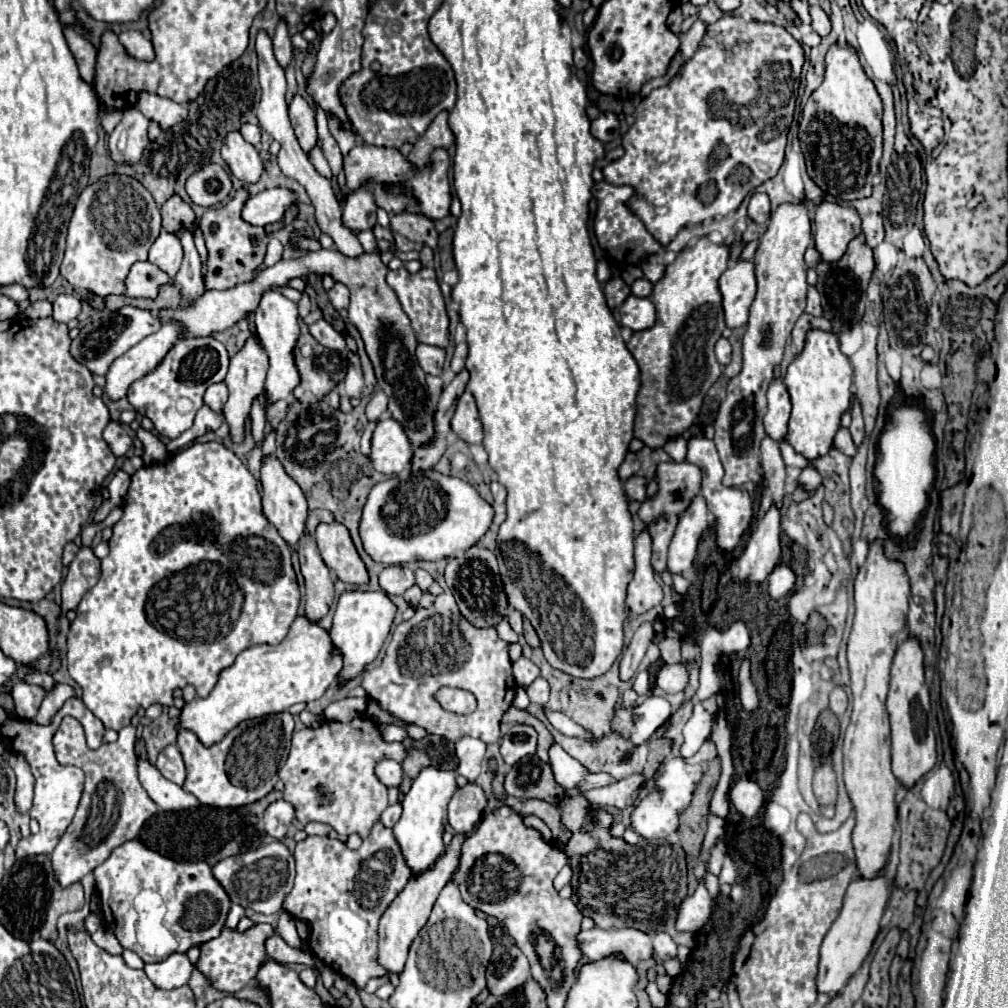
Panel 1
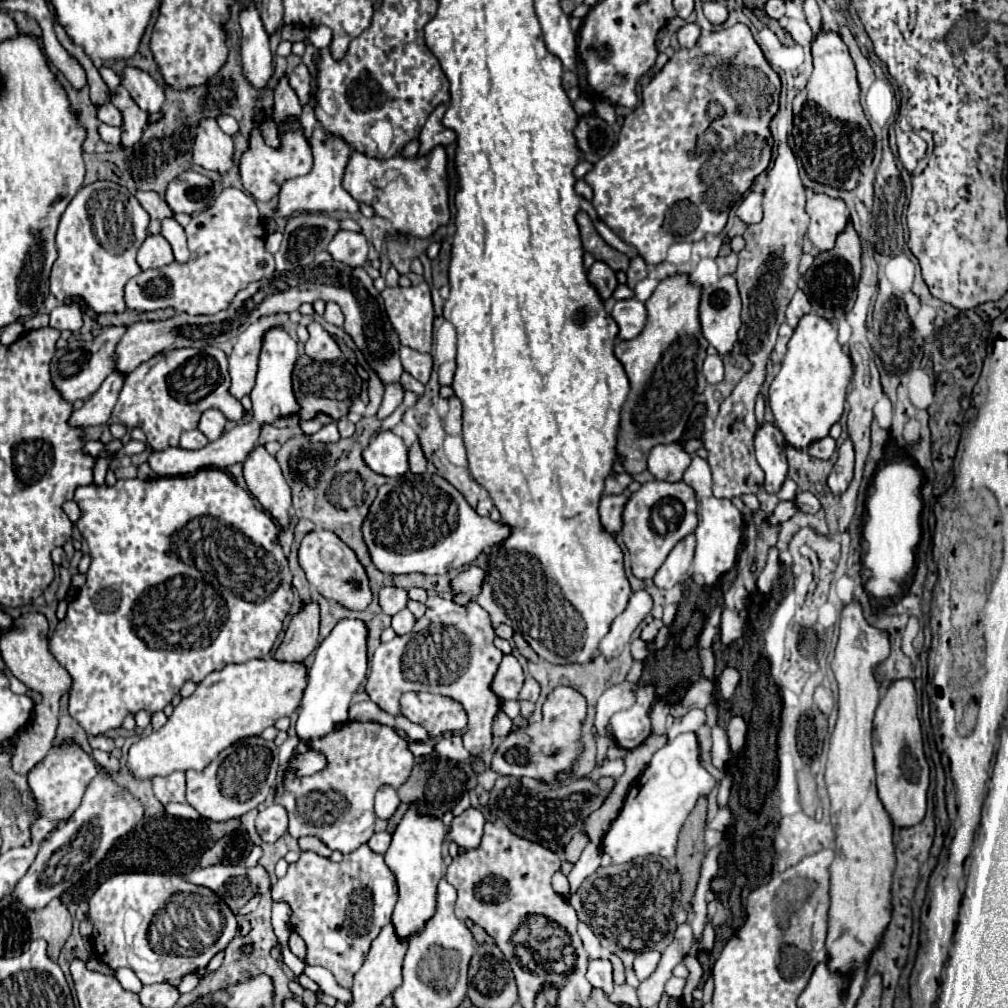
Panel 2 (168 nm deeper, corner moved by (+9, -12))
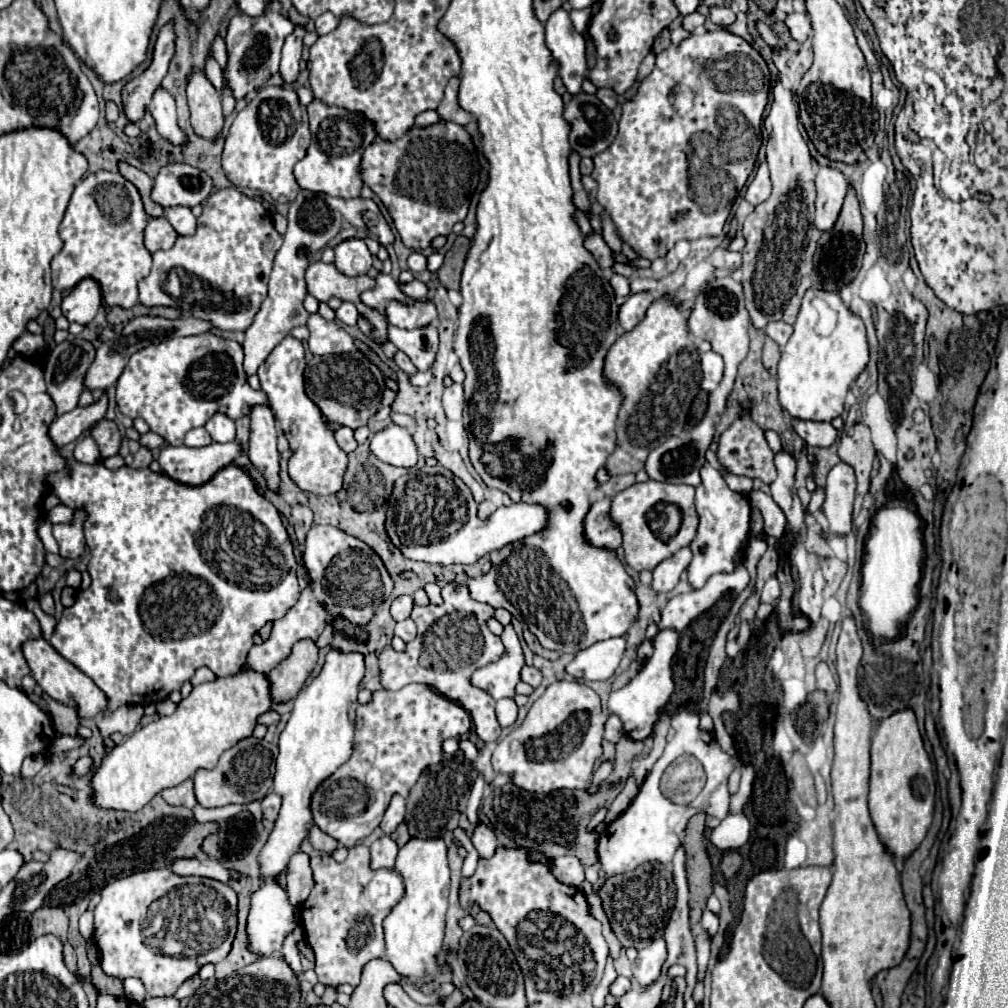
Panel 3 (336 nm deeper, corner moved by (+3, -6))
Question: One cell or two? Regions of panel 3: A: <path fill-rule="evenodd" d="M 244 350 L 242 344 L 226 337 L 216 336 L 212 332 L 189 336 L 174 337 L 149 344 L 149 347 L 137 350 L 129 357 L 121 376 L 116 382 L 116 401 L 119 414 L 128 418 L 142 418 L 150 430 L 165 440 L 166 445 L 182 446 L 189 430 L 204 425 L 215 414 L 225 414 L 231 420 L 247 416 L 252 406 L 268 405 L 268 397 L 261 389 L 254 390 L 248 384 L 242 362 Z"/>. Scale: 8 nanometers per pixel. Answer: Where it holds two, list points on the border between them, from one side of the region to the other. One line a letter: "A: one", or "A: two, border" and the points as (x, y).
A: one

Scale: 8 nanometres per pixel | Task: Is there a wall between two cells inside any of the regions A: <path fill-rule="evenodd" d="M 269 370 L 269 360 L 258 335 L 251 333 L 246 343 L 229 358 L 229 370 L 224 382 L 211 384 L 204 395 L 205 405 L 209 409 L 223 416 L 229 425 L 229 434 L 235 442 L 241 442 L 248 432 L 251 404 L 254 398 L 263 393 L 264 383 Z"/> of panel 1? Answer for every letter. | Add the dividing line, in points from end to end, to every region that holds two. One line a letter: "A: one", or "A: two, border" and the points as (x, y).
A: two, border (224, 381), (228, 395), (222, 410), (223, 415)

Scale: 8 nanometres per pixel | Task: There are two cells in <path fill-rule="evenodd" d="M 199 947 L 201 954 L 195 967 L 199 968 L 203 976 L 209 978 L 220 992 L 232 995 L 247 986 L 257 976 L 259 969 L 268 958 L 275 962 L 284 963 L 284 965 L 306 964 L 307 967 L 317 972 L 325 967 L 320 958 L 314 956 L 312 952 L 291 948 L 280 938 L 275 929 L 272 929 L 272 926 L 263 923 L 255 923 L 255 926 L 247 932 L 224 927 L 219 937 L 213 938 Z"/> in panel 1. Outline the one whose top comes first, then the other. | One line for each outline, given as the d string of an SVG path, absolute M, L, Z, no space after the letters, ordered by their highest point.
M255 923L247 932L224 927L219 937L199 946L201 954L195 967L199 968L203 976L209 978L220 992L235 995L257 976L259 969L268 959L264 941L268 936L276 934L272 926L263 923Z
M278 934L268 936L264 941L264 947L269 959L284 963L284 965L292 963L306 964L307 967L317 972L323 970L325 967L325 964L321 962L320 958L314 956L312 952L291 948Z

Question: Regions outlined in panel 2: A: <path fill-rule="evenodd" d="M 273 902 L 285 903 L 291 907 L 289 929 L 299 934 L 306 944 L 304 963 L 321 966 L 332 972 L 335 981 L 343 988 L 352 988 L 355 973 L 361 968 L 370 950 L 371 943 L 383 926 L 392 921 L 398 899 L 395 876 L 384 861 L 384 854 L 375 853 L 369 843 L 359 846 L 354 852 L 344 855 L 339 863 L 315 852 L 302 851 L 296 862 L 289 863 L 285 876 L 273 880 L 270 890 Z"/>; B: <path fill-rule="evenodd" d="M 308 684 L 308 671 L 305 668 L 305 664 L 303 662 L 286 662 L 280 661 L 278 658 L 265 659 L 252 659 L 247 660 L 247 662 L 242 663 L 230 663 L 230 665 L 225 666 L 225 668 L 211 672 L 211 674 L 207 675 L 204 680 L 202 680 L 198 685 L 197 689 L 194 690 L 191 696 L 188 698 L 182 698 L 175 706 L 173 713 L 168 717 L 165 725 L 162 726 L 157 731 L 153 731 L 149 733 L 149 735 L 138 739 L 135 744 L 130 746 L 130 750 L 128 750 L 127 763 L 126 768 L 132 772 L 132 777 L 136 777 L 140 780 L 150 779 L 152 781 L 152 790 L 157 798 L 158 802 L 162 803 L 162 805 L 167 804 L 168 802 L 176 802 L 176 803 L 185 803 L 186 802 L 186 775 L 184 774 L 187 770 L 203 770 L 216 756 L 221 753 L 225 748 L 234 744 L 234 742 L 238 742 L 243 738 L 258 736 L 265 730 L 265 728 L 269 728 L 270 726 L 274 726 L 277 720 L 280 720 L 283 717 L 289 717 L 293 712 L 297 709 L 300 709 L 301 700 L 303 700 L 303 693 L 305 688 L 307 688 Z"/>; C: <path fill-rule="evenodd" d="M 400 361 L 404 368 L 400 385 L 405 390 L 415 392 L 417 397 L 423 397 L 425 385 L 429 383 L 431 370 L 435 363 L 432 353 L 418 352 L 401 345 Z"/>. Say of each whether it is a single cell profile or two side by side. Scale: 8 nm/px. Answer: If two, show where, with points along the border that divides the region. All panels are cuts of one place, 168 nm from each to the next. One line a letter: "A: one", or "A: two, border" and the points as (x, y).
A: one
B: two, border (183, 773), (180, 770), (174, 770), (165, 776), (155, 775), (150, 779)
C: two, border (404, 372), (407, 371), (424, 385)

